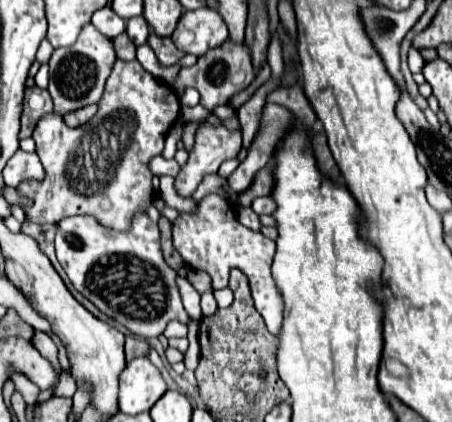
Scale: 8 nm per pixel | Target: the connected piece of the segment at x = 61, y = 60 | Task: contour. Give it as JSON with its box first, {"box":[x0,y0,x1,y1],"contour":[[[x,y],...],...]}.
{"box":[48,25,116,115],"contour":[[[94,25],[84,27],[84,33],[80,33],[76,45],[68,49],[56,49],[50,59],[50,85],[48,85],[48,91],[56,105],[54,111],[64,115],[72,109],[98,103],[114,61],[116,61],[116,55],[114,55],[112,41],[102,33],[98,33]]]}

